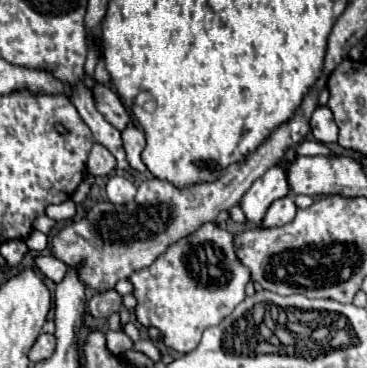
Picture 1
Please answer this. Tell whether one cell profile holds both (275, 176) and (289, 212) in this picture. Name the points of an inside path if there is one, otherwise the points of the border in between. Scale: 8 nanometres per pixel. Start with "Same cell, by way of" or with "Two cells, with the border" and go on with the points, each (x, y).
Two cells, with the border (260, 225), (272, 202), (291, 195)

